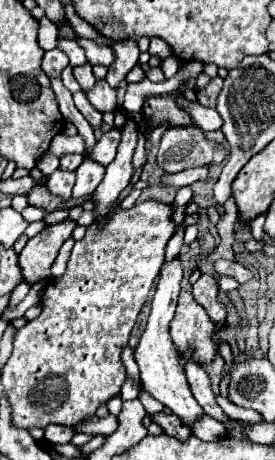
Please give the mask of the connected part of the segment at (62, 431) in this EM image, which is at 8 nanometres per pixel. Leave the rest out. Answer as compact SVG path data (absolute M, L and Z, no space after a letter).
M48 426L44 430L44 436L50 444L70 444L74 434L76 434L74 428L68 428L68 426Z

